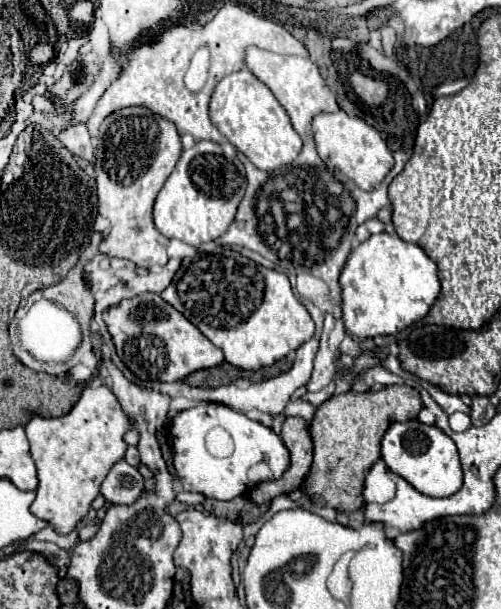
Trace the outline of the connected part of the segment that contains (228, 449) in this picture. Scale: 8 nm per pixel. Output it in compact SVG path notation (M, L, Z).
M201 404L179 412L171 420L171 438L173 466L181 484L187 492L199 492L205 498L225 502L243 496L251 488L247 472L257 462L269 464L273 480L289 468L289 452L281 438L225 404Z

